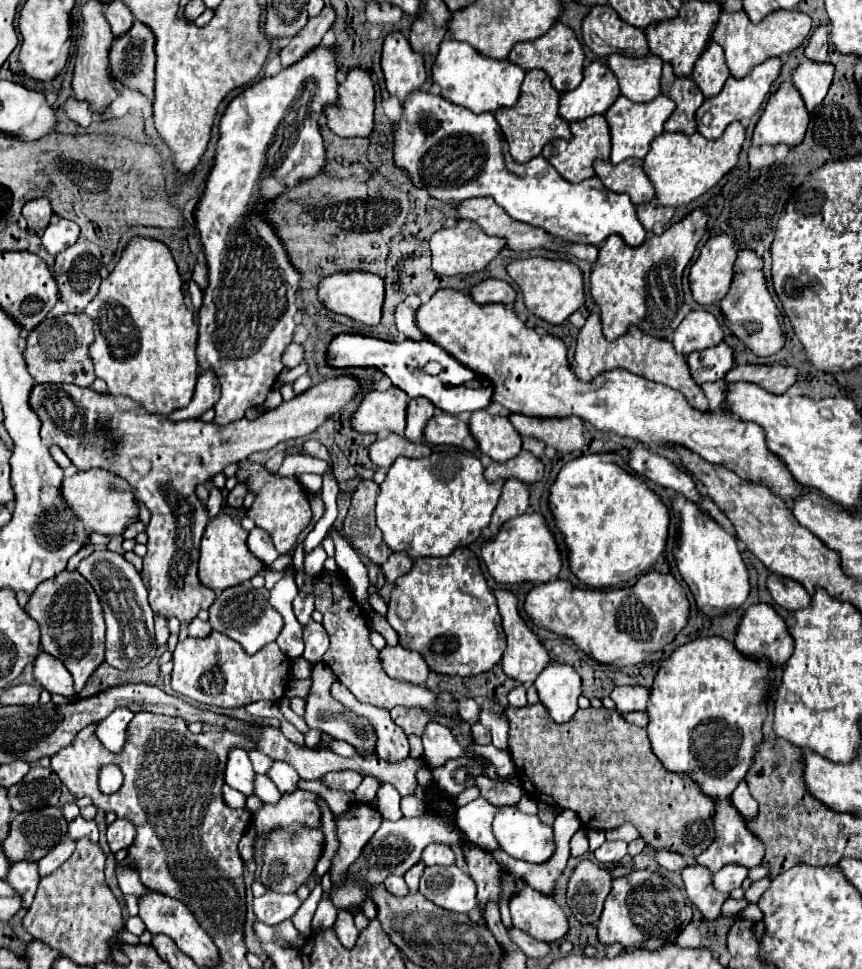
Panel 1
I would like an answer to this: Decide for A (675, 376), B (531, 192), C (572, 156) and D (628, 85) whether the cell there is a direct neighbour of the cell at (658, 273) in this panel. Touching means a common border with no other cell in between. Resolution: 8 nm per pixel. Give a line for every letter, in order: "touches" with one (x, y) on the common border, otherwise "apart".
A: touches (627, 329)
B: touches (623, 240)
C: apart
D: apart

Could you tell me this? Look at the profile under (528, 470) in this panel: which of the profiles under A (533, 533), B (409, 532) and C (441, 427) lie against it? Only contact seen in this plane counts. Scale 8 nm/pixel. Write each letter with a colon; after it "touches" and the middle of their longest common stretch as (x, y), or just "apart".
A: apart
B: touches (491, 482)
C: apart

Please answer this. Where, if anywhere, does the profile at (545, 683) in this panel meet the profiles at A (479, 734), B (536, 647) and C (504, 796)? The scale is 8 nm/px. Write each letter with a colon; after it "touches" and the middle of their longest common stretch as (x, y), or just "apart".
A: apart
B: touches (541, 670)
C: apart

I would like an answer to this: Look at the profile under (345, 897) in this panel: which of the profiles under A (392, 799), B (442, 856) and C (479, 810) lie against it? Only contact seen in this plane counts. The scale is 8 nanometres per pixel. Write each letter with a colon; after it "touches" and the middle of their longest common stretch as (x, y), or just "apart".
A: touches (392, 820)
B: touches (430, 844)
C: touches (460, 830)

